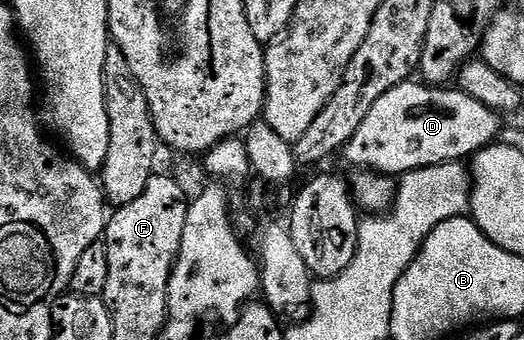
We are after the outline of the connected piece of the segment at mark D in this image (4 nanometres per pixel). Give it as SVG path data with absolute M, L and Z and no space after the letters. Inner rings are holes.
M409 81L390 89L390 93L378 97L378 102L374 104L374 109L370 109L366 121L358 125L358 133L354 133L354 137L350 137L350 141L344 146L342 158L353 169L403 177L409 171L417 171L423 167L467 160L483 147L493 146L502 135L500 112L482 105L482 101L474 101L474 97L462 90L448 90L452 89L445 89L440 85L425 85L420 81Z

